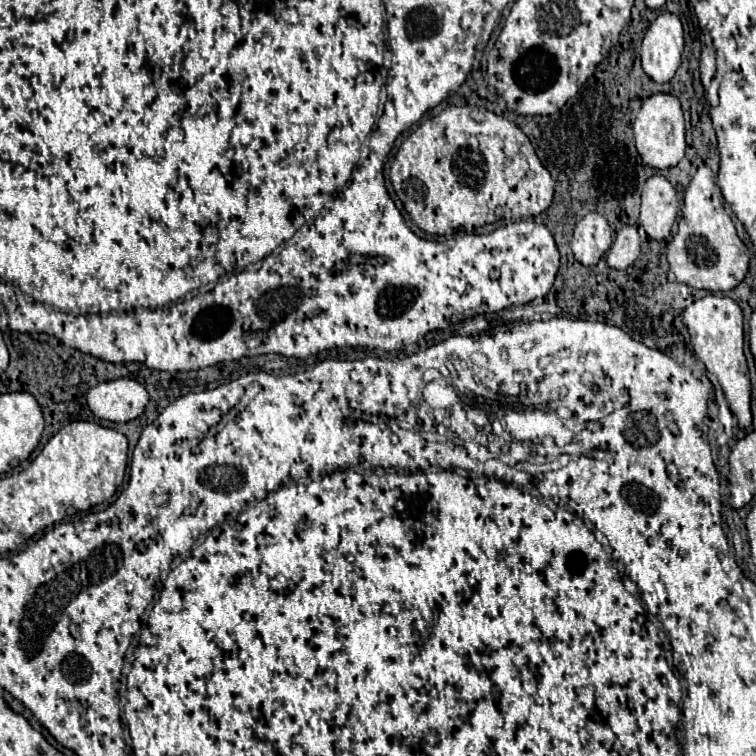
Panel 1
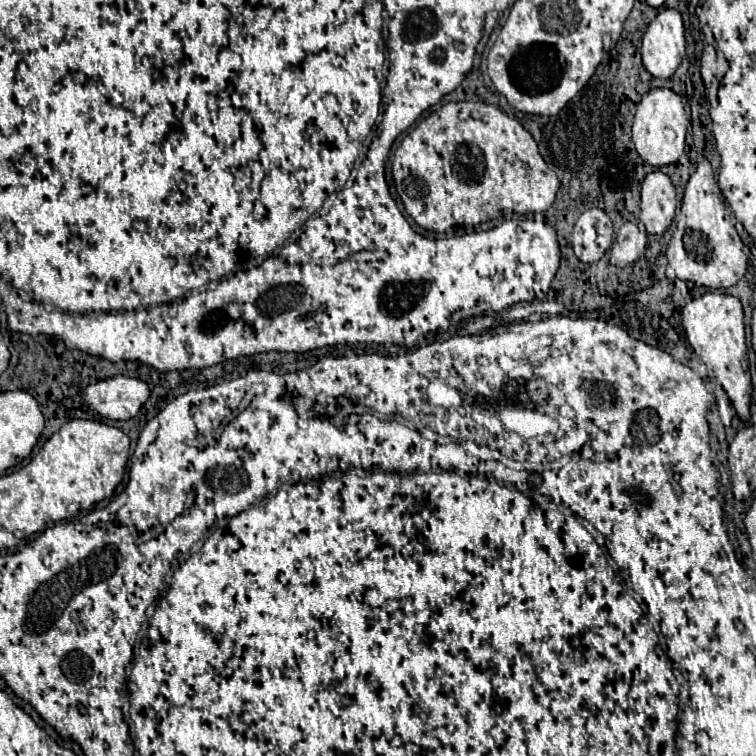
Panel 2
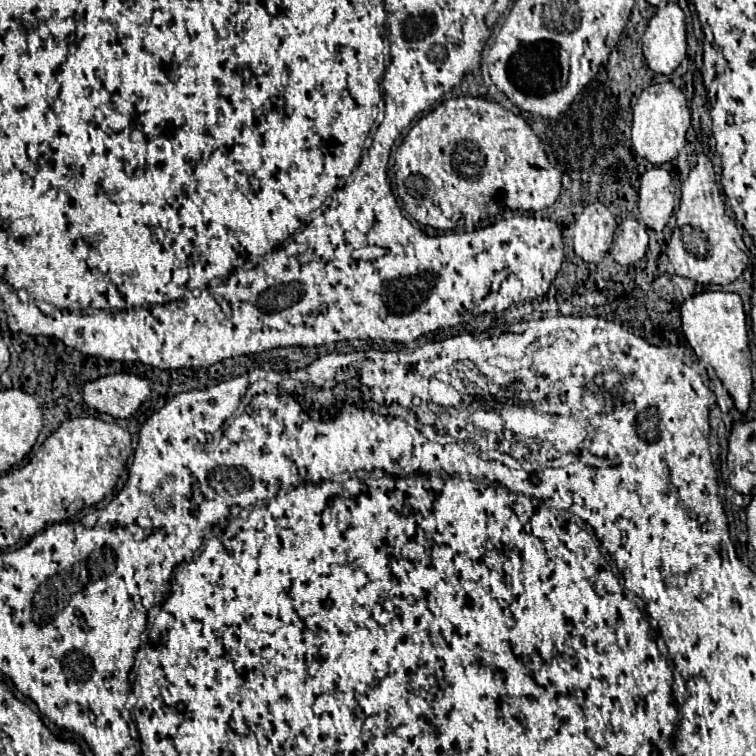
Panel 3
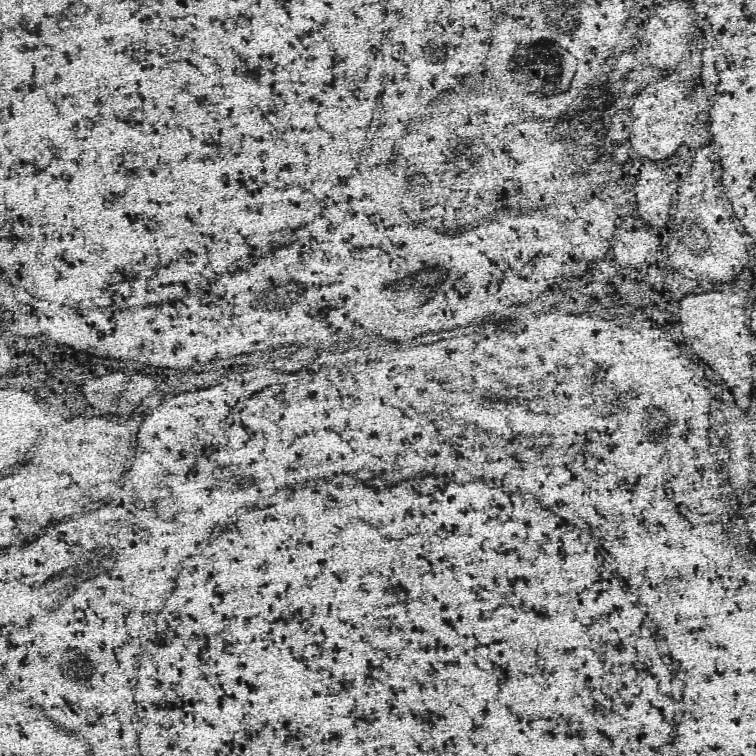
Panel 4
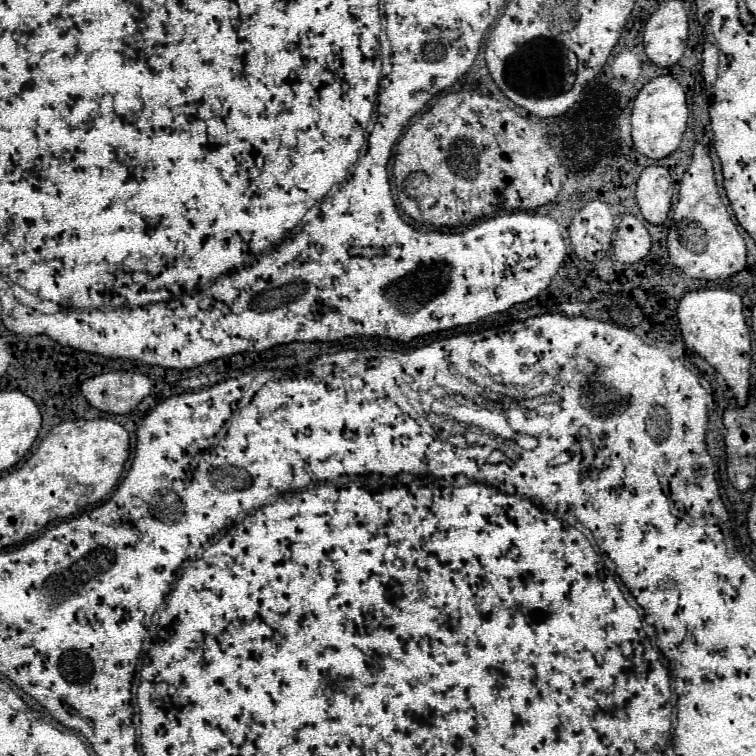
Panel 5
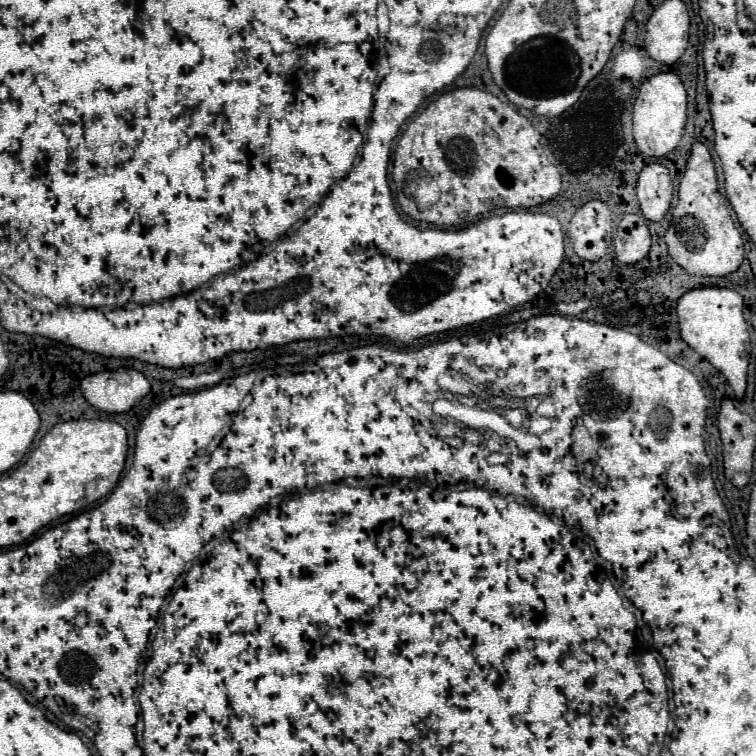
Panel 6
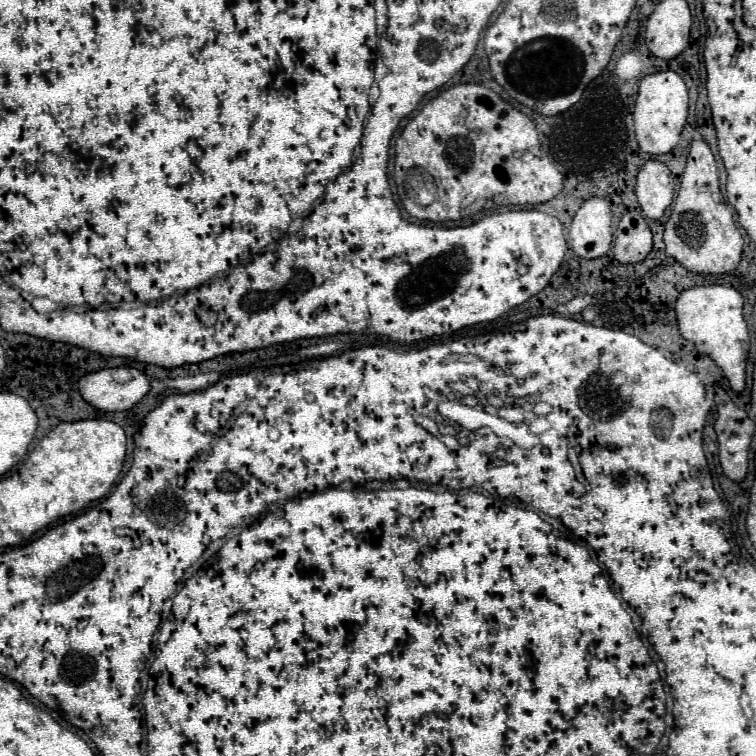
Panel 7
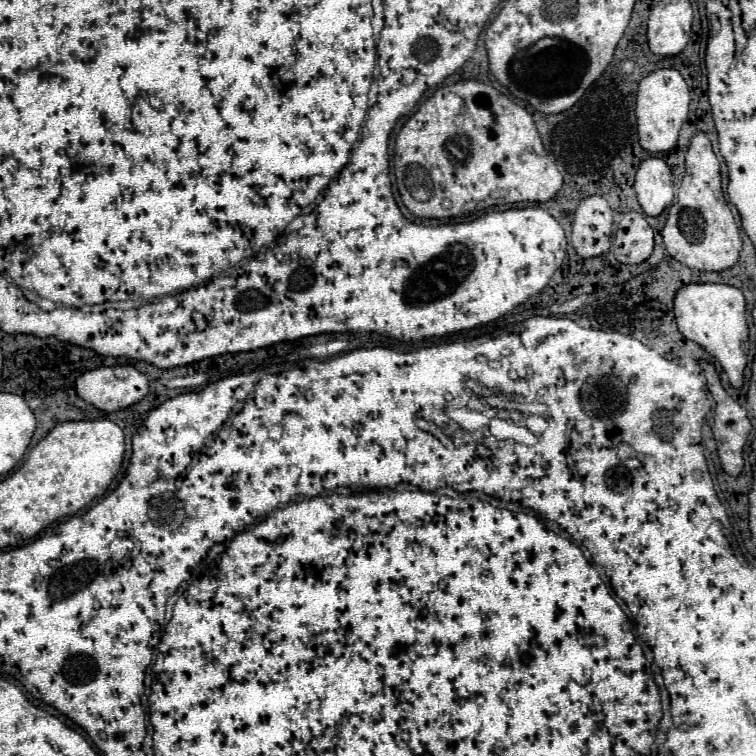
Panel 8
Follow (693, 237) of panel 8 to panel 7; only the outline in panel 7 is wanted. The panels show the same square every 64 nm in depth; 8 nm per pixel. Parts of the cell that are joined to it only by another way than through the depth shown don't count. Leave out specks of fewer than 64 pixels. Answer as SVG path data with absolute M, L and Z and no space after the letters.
M694 138L690 144L688 164L680 182L678 198L664 226L664 244L666 252L674 260L698 274L730 273L740 262L744 240L720 192L718 164L704 138Z

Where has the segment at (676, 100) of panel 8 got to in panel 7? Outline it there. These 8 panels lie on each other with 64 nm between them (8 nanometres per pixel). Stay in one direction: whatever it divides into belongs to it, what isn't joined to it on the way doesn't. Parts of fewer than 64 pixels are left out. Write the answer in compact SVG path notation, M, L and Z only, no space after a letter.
M666 70L666 72L656 72L642 78L638 88L638 98L634 104L636 140L642 152L648 152L654 156L670 152L680 140L680 132L686 124L686 116L688 116L688 88L676 72Z

